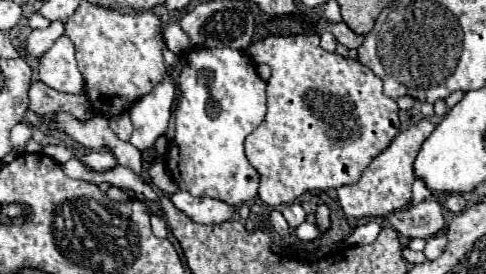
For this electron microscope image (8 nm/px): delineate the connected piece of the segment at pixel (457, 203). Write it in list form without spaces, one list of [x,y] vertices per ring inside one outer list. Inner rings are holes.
[[[449,193],[443,201],[443,207],[453,211],[453,213],[461,213],[465,209],[465,199],[459,193]]]

